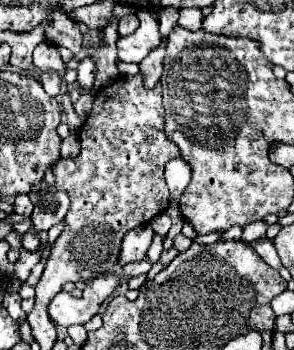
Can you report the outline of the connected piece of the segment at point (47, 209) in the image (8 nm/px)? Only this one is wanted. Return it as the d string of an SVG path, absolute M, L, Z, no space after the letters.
M45 182L41 188L35 188L33 194L29 194L33 202L33 214L31 222L35 232L47 232L51 226L63 222L67 210L69 210L69 198L65 192L47 186Z

